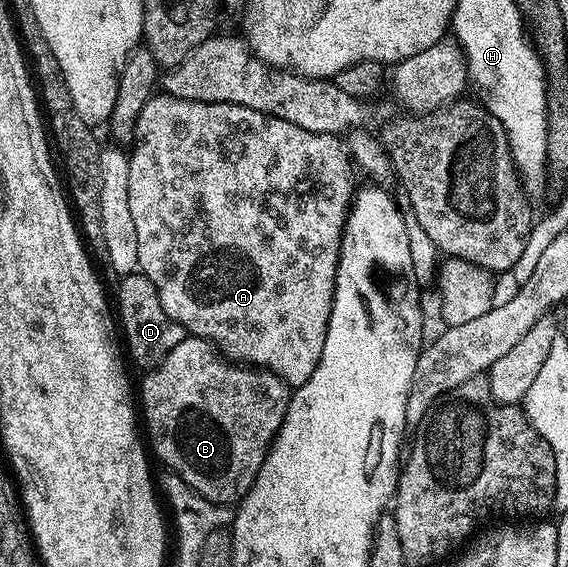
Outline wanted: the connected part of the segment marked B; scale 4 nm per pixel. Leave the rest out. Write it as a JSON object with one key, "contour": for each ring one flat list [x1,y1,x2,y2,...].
{"contour":[[187,336,161,365,147,373,150,375,142,382,140,414,146,417,144,430,150,433,149,449,170,469,167,471,183,478,190,489,209,502,237,504,253,488,286,418,288,386,277,374,266,372,261,378,257,369,234,367,225,356,209,338]]}

